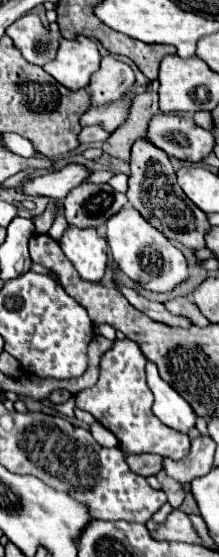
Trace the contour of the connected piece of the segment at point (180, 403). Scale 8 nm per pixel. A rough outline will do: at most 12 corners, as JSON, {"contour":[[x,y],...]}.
{"contour":[[147,363],[153,413],[187,435],[197,421],[187,401]]}

